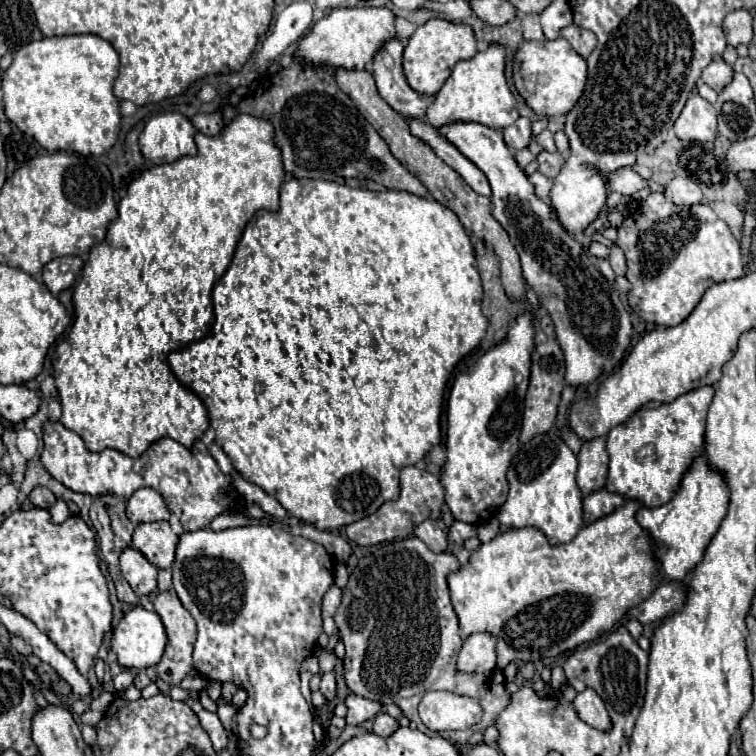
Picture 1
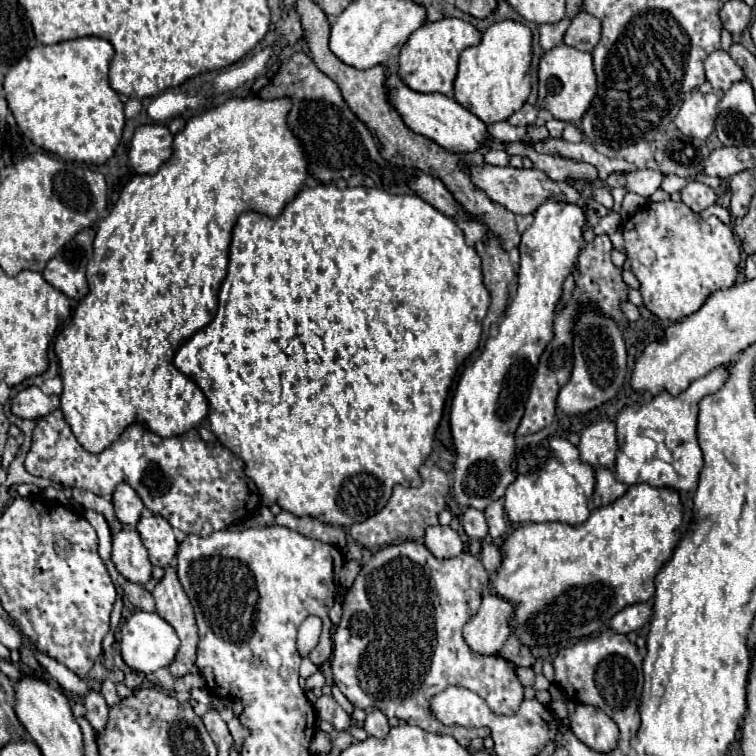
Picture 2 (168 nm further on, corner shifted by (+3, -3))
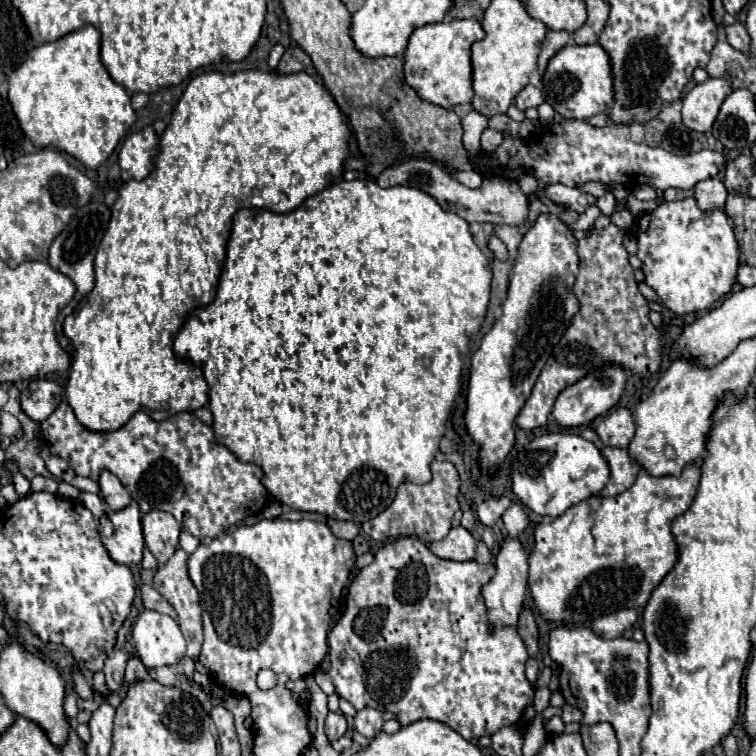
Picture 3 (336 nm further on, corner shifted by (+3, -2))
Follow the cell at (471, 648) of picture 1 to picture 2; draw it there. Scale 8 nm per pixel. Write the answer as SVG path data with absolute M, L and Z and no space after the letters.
M484 590L480 610L462 628L462 636L470 650L482 656L498 654L502 644L510 636L508 630L510 614L512 614L510 602L504 602L502 598L496 598L494 594Z

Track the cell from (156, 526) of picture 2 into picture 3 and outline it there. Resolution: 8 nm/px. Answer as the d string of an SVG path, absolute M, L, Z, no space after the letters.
M154 509L142 517L142 531L146 549L158 559L158 563L162 565L168 561L178 547L180 535L180 525L174 515Z

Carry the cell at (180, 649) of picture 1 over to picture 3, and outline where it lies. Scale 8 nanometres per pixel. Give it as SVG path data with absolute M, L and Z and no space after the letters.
M176 549L176 553L164 565L158 567L158 571L154 575L154 589L174 605L174 609L178 613L178 625L186 637L186 643L188 643L186 655L196 659L200 655L202 633L204 633L204 629L202 629L202 607L200 607L200 595L198 595L190 575L188 575L188 553L184 549Z

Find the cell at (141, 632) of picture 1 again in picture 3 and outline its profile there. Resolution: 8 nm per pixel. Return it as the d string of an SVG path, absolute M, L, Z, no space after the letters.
M146 609L134 623L132 639L136 653L148 669L176 665L186 653L186 639L180 625L158 611Z

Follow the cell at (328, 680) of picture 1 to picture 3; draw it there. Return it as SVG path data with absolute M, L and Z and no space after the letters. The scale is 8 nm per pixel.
M328 713L326 723L324 723L324 731L326 731L326 737L328 737L330 743L336 741L338 737L342 737L346 733L346 719L344 719L344 715Z

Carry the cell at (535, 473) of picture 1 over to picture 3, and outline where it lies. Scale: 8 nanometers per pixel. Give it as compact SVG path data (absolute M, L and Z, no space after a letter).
M548 433L536 437L524 451L520 451L512 465L514 495L538 515L558 517L568 507L596 495L610 477L610 467L600 449L580 435Z

